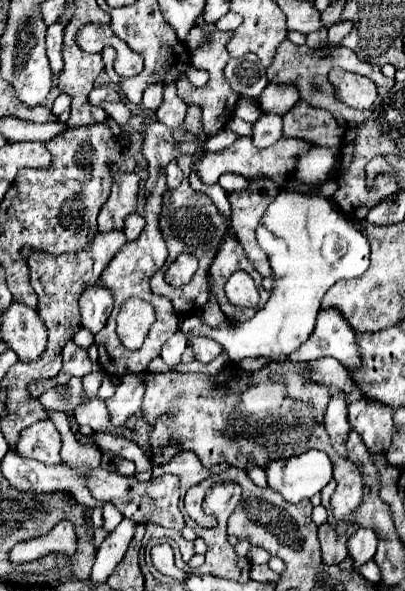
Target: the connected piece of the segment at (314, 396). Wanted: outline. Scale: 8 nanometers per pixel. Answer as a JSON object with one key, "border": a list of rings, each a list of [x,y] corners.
{"border":[[[298,361],[298,363],[292,363],[292,365],[266,365],[264,369],[260,371],[244,371],[240,367],[236,367],[234,363],[230,363],[226,369],[222,369],[218,375],[206,375],[206,373],[184,373],[184,375],[178,375],[178,373],[146,373],[146,395],[144,395],[144,403],[142,403],[142,415],[148,419],[148,423],[154,425],[154,431],[152,431],[152,459],[156,465],[162,465],[166,461],[170,461],[174,455],[176,455],[176,449],[188,449],[188,451],[194,451],[200,461],[206,465],[206,467],[212,467],[212,465],[218,465],[218,463],[228,463],[228,465],[234,465],[234,467],[248,467],[248,465],[266,465],[266,461],[274,461],[274,459],[288,459],[292,455],[300,455],[308,449],[318,449],[318,451],[324,451],[328,453],[328,457],[332,459],[334,463],[334,481],[338,483],[336,485],[336,491],[330,499],[330,505],[332,505],[332,515],[336,521],[346,521],[352,513],[356,513],[356,509],[360,509],[360,503],[362,503],[362,475],[358,473],[356,465],[350,461],[350,459],[344,459],[340,457],[332,443],[330,443],[330,437],[322,425],[324,421],[324,409],[330,401],[330,385],[324,385],[324,383],[316,383],[316,381],[310,381],[310,363],[306,361]]]}

